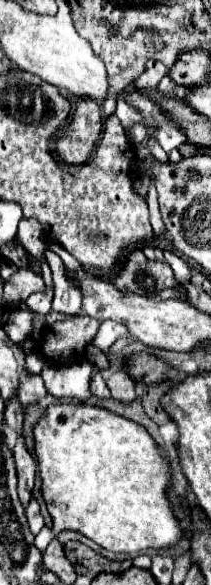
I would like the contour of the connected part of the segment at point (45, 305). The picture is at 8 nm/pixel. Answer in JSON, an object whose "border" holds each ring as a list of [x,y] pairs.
{"border":[[[45,290],[45,292],[35,292],[35,294],[31,294],[25,302],[27,302],[27,306],[29,306],[33,312],[39,312],[39,314],[47,316],[47,314],[51,312],[51,296],[53,296],[53,292],[49,292],[49,290]]]}

